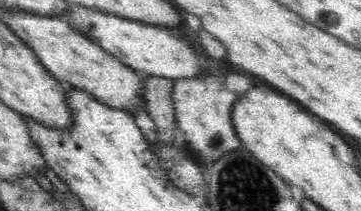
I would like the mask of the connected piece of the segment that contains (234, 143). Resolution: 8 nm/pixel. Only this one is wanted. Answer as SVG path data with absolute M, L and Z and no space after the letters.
M212 71L202 79L177 79L174 83L176 122L185 133L187 149L201 163L243 148L232 122L233 105L238 97L226 89L224 81L223 77L217 77L217 71Z

